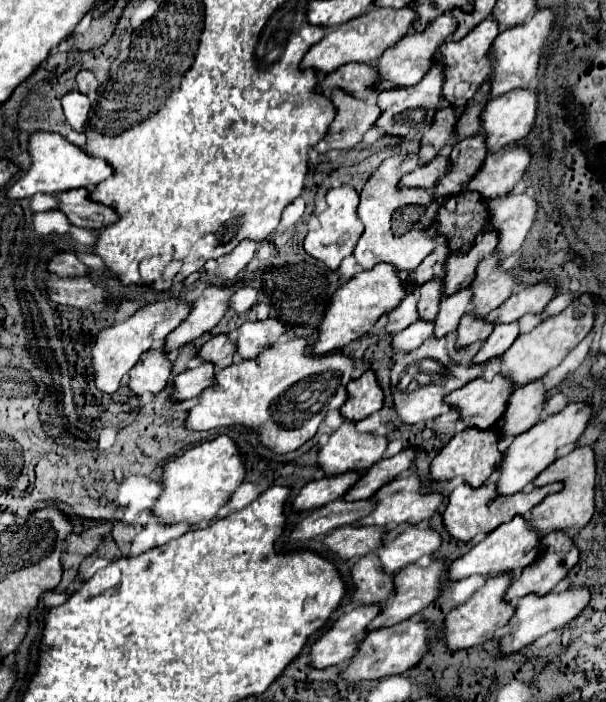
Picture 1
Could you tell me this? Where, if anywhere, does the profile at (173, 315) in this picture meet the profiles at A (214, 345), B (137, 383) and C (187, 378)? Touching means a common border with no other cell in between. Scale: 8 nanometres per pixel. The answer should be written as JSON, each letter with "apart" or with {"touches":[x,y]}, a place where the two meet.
{"A":"apart","B":{"touches":[138,361]},"C":"apart"}

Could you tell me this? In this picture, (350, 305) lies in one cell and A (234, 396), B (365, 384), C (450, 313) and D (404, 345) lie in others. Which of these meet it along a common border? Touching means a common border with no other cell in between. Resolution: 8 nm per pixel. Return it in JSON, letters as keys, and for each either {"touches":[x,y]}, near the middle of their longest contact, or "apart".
{"A":{"touches":[320,354]},"B":"apart","C":"apart","D":"apart"}

